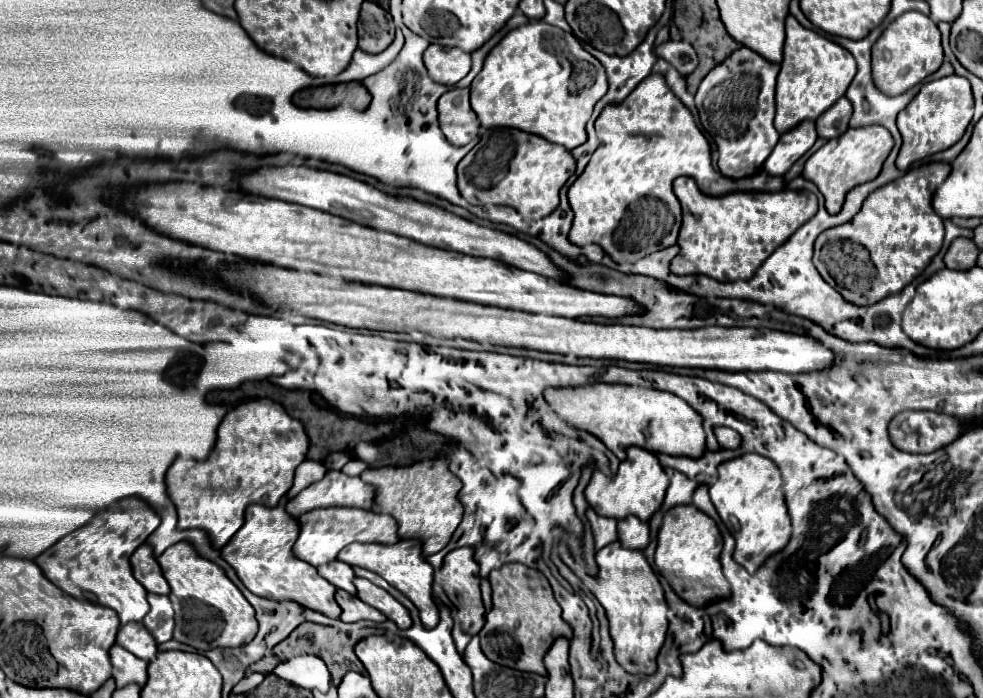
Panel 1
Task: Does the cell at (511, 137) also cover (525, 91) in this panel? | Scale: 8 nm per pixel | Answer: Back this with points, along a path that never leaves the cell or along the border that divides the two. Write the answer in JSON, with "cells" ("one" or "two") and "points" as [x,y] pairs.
{"cells":"two","points":[[483,130],[492,127],[518,128],[525,132],[542,136],[549,140],[549,142],[562,144],[565,148],[572,151]]}

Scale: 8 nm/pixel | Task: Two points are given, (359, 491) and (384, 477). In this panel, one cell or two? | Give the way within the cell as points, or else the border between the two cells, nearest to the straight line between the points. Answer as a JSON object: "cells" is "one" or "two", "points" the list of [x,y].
{"cells":"two","points":[[359,477],[363,482],[372,485],[372,487],[374,488],[375,497],[371,509]]}

